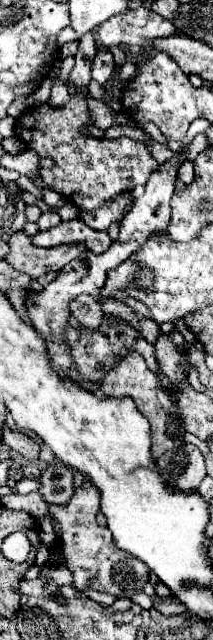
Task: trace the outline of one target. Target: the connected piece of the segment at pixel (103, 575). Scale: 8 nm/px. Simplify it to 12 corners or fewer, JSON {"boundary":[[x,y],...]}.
{"boundary":[[85,481],[67,507],[57,547],[75,589],[129,597],[149,569],[95,523],[99,491]]}

